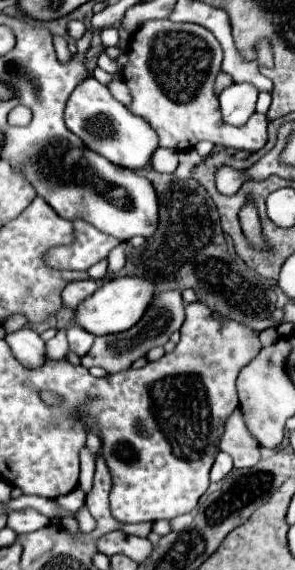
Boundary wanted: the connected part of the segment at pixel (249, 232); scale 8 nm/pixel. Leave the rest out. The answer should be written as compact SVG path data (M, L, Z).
M249 203L249 205L245 205L245 207L241 209L239 219L241 219L243 231L245 231L245 235L249 237L249 241L261 249L265 243L263 243L263 235L261 235L261 227L259 227L257 209L253 207L253 203Z

